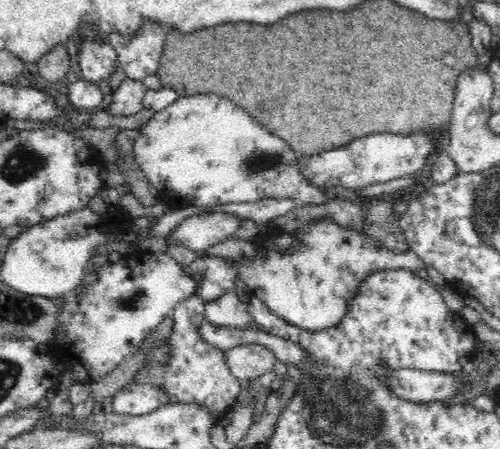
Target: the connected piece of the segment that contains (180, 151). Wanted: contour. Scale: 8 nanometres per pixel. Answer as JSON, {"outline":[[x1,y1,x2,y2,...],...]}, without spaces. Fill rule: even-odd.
{"outline":[[201,93,201,95,190,95,187,97,177,98,167,109,155,112,153,117,150,117,146,124,143,124,138,129,138,136,134,143,134,160,140,167,145,177,149,180,149,183,155,187,158,191,159,201,167,203,168,208,183,209,186,207,210,207,215,205,227,205,227,203,253,203,259,199,267,199,267,197,274,197,275,199,293,199,297,205,310,204,321,205,327,203,330,199,324,192,317,186,313,186,305,176,303,172,299,170,297,166,297,155,287,149,287,142,284,139,279,139,276,135,273,135,270,131,263,129,259,123,255,123,255,119,245,111,241,109,239,105,235,105,233,101,225,99,225,97,219,97,215,93]]}

